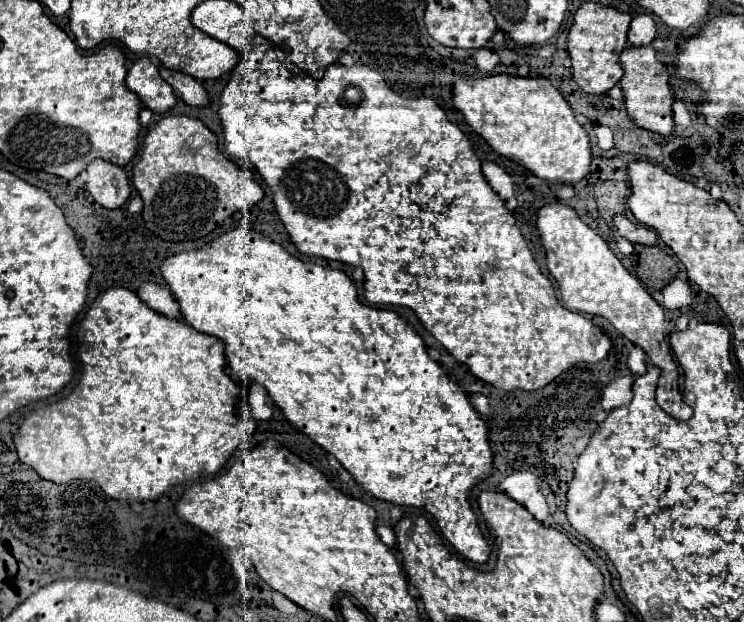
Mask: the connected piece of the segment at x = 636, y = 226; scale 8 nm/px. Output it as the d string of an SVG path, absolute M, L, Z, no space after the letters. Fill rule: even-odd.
M616 215L614 225L616 225L618 233L632 243L642 243L642 245L654 245L656 243L656 233L652 229L648 229L640 223L634 223L624 215Z

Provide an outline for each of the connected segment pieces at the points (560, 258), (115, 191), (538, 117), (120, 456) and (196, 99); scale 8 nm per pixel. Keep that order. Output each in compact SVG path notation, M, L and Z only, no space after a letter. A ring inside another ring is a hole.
M546 205L538 213L538 229L542 235L542 245L546 249L546 265L550 275L560 285L560 303L574 313L588 313L604 317L616 331L620 331L634 345L650 357L650 361L662 371L656 401L674 419L686 421L692 417L692 409L682 401L678 385L678 363L672 355L670 343L664 333L664 311L640 285L640 281L622 267L618 257L606 245L606 241L596 235L574 209L566 205Z
M94 159L94 163L88 165L86 173L86 187L96 203L100 203L106 209L118 209L128 201L132 187L122 167L106 163L104 159Z
M492 75L492 77L460 77L454 83L454 105L464 113L466 123L488 141L488 145L500 155L526 167L532 175L544 181L578 183L590 171L590 139L584 127L576 121L574 111L562 93L544 77L516 77L516 75Z
M112 287L98 295L98 299L92 303L90 311L86 313L84 321L80 323L80 331L74 331L76 343L78 343L78 361L80 361L80 379L72 393L58 403L52 403L44 409L38 409L24 417L24 423L20 425L20 433L14 435L14 445L18 451L18 459L24 465L30 465L42 479L66 485L76 479L88 479L96 481L100 489L116 499L116 501L128 501L128 503L144 503L144 501L156 501L164 493L168 493L172 487L188 481L196 481L200 477L210 477L216 475L230 455L240 449L246 451L250 448L250 439L256 431L256 421L252 419L250 412L246 410L242 414L244 407L244 389L238 387L226 373L224 373L224 347L216 337L204 335L200 331L194 331L190 325L184 321L168 319L156 311L152 311L142 299L138 299L136 293L124 289L124 287Z
M160 67L160 75L162 79L166 79L166 83L170 83L174 87L174 91L190 105L190 107L206 107L210 103L208 93L204 89L204 85L200 81L196 81L194 77L180 73L180 71L170 71Z

